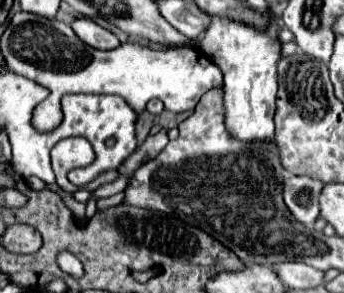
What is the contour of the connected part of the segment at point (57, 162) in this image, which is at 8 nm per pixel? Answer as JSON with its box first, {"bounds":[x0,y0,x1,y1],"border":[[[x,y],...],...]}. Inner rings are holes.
{"bounds":[51,138,95,193],"border":[[[65,138],[51,150],[53,172],[57,185],[64,191],[74,193],[78,187],[67,180],[67,172],[81,164],[90,164],[95,158],[93,146],[83,138]]]}

